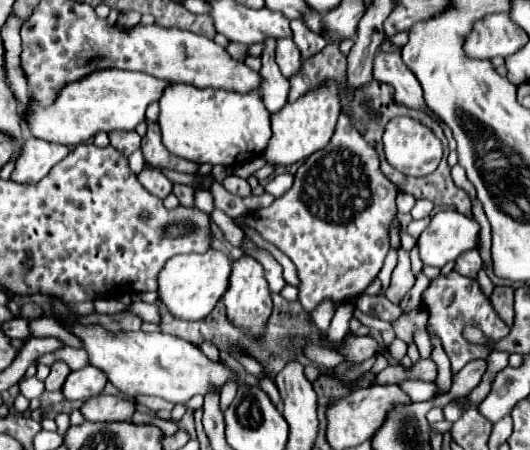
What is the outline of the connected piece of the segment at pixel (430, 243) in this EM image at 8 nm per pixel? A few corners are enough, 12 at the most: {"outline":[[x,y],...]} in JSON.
{"outline":[[455,209],[419,235],[423,265],[443,267],[477,245],[479,225]]}

